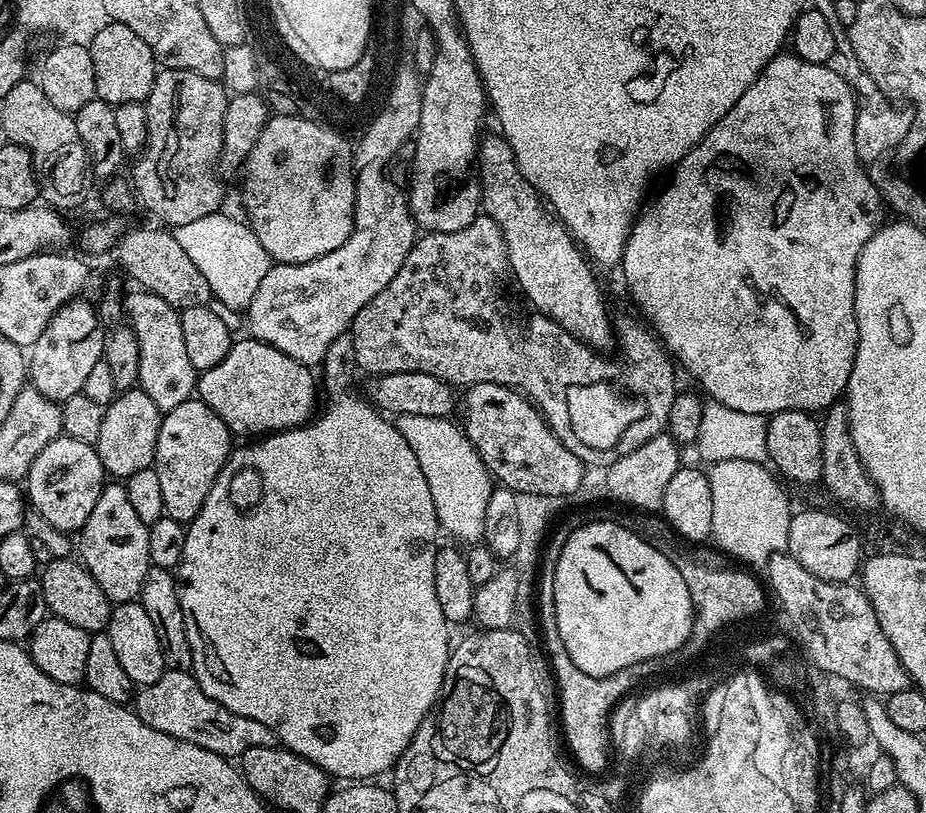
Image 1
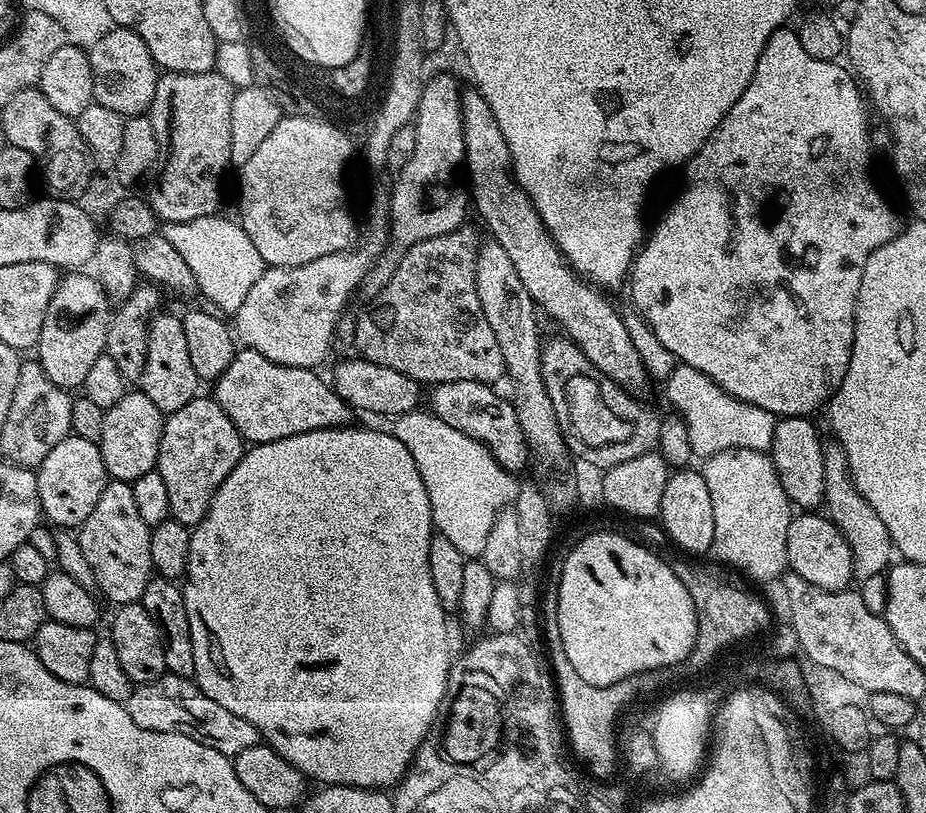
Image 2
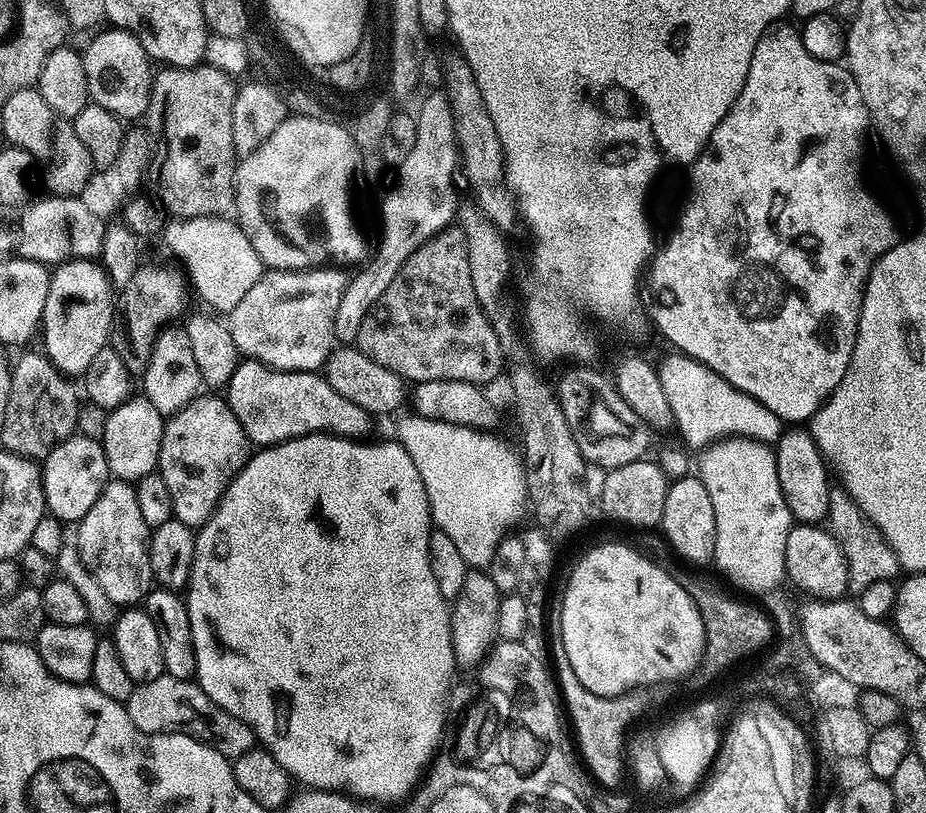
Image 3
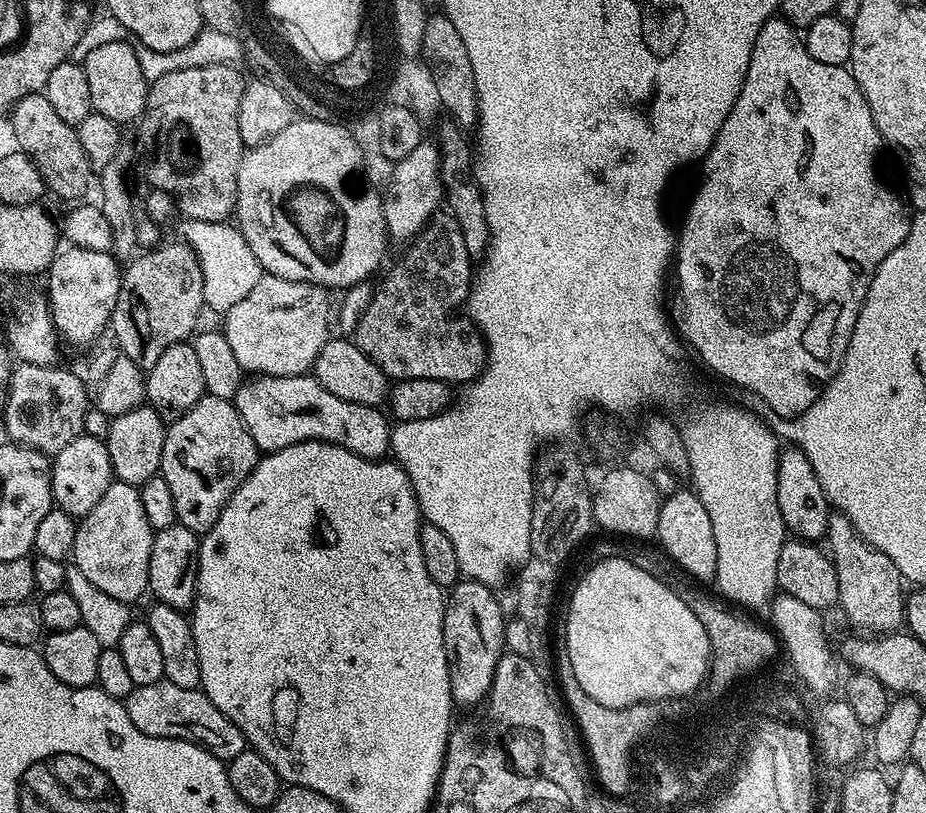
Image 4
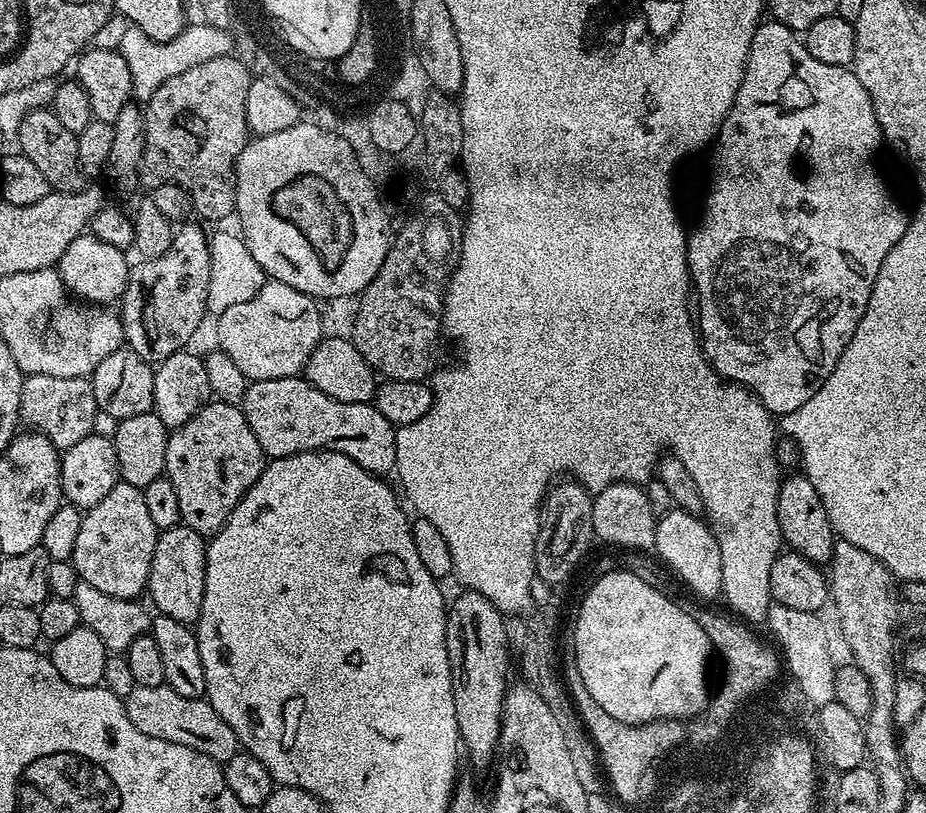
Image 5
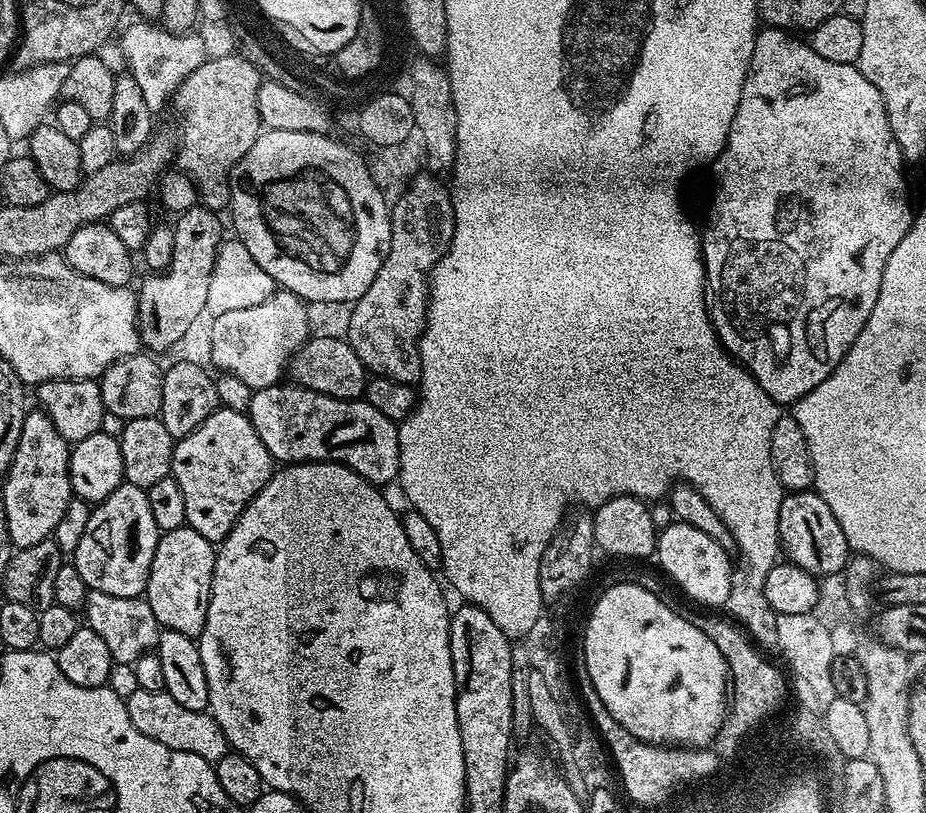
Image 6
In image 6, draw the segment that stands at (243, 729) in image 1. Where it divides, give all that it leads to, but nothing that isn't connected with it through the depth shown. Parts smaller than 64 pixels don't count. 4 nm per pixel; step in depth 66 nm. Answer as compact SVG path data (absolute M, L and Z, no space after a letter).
M134 690L126 701L130 722L146 738L154 738L154 742L162 742L162 746L170 746L170 750L186 750L190 754L198 754L198 758L206 758L213 762L221 760L230 750L226 734L222 734L222 726L212 716L211 711L186 710L179 702L174 702L168 692L158 690Z

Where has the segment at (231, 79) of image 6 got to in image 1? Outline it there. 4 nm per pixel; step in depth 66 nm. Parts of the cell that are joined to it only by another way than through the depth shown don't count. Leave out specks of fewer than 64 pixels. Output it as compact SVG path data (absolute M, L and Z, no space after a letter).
M164 68L157 71L156 81L144 104L148 142L142 157L152 165L148 168L148 176L140 180L144 189L138 192L138 200L161 220L157 220L161 225L175 229L221 211L224 192L220 189L218 165L224 149L222 122L226 122L226 106L230 99L222 85L220 80L202 78L202 74L190 70Z

